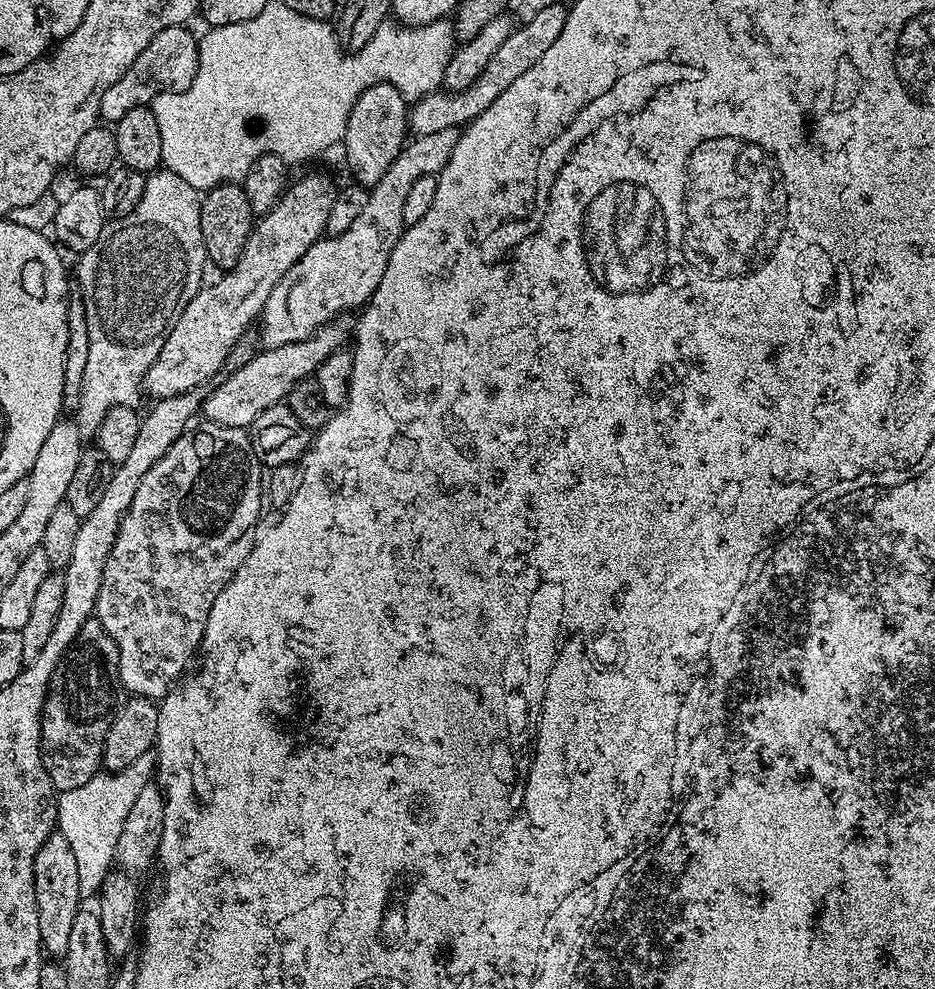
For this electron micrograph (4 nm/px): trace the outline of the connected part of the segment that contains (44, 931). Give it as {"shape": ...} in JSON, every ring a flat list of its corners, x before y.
{"shape":[[57,830,38,852,38,858,34,860,34,882,36,901,38,902,38,934,40,935,40,947,49,957,62,958,66,954,66,946,69,945,70,929,74,923,74,914,78,914,82,907,82,899,79,894,77,859,70,848,69,842,63,834]]}

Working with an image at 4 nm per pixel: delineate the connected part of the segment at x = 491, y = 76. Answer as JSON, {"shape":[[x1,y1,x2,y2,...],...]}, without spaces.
{"shape":[[558,2,554,6,546,6,546,10,538,10,534,18,513,27,510,38,506,38,506,42,498,46,494,58,490,58,486,70,478,74,473,84,467,84,459,90,437,90,411,105,408,113,411,131,416,136,425,136,438,130,457,129,459,126,467,125,475,116,482,114,482,110,486,110,490,102,494,102,494,98,498,98,498,94,506,90,506,86,512,85,521,74,526,74,526,70,530,70,530,66,534,66,534,62,538,62,538,58,542,58,542,54,546,54,550,46,554,46,558,34,562,34,562,26,566,26,567,17,568,8]]}

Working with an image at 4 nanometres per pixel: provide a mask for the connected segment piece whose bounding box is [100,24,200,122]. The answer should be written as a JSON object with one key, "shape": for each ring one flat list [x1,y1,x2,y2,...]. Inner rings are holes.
{"shape":[[182,24,170,26,152,39,150,46,134,58,134,66,130,66,130,70,126,70,126,74,122,74,110,90,106,90,100,103,101,121,115,122,130,110,151,105,158,94,185,92,192,85,200,69,200,46,197,33,192,33,190,29]]}

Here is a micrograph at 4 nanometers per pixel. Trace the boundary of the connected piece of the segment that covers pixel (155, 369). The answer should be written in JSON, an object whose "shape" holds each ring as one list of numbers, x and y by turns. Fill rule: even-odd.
{"shape":[[304,176,297,184,296,181,289,183,280,195,279,202,253,223,250,238,246,238,246,250,242,250,242,258,238,258,234,267,220,274,213,284,208,282,201,286,198,294,190,298,190,306,182,310,182,318,174,322,174,330,170,330,170,334,165,338,154,366,150,366,144,379,143,391,147,395,149,392,153,401,195,391,201,387,199,384,206,383,211,376,221,375,222,369,228,363,230,350,234,350,234,346,245,339,244,331,252,323,257,323,266,306,266,298,270,298,270,290,274,290,274,286,278,286,286,270,290,270,290,266,294,266,294,262,298,262,298,258,302,258,302,254,306,254,306,250,310,250,310,246,314,246,314,242,324,236,326,218,330,218,330,206,334,206,336,193,337,189,332,188,326,177]]}

